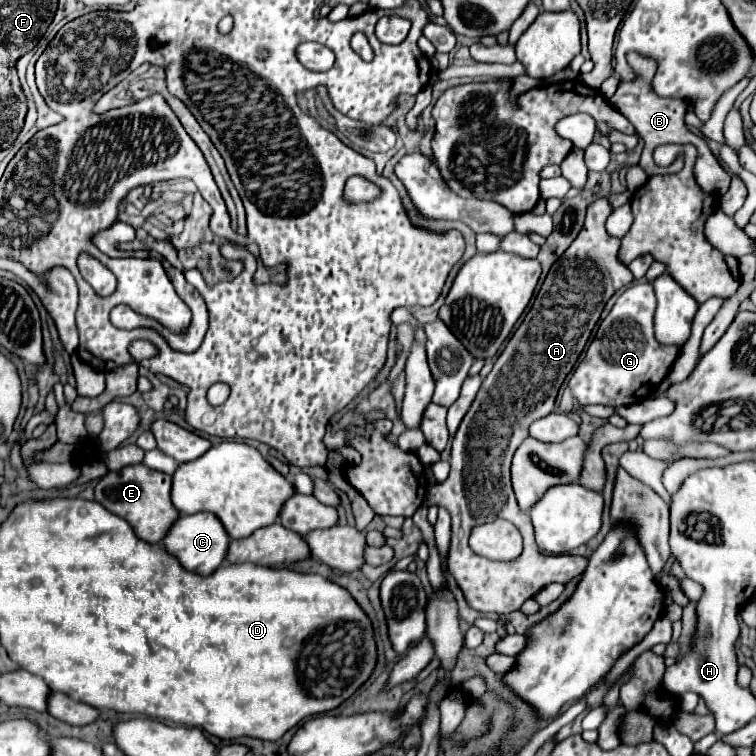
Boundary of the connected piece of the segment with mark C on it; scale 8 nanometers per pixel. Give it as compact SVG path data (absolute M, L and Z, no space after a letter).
M204 512L204 514L180 516L180 520L168 530L162 544L170 554L174 554L180 560L180 564L186 570L196 572L200 576L210 576L226 560L230 538L228 534L224 534L224 528L220 526L220 522L216 522L216 516Z

